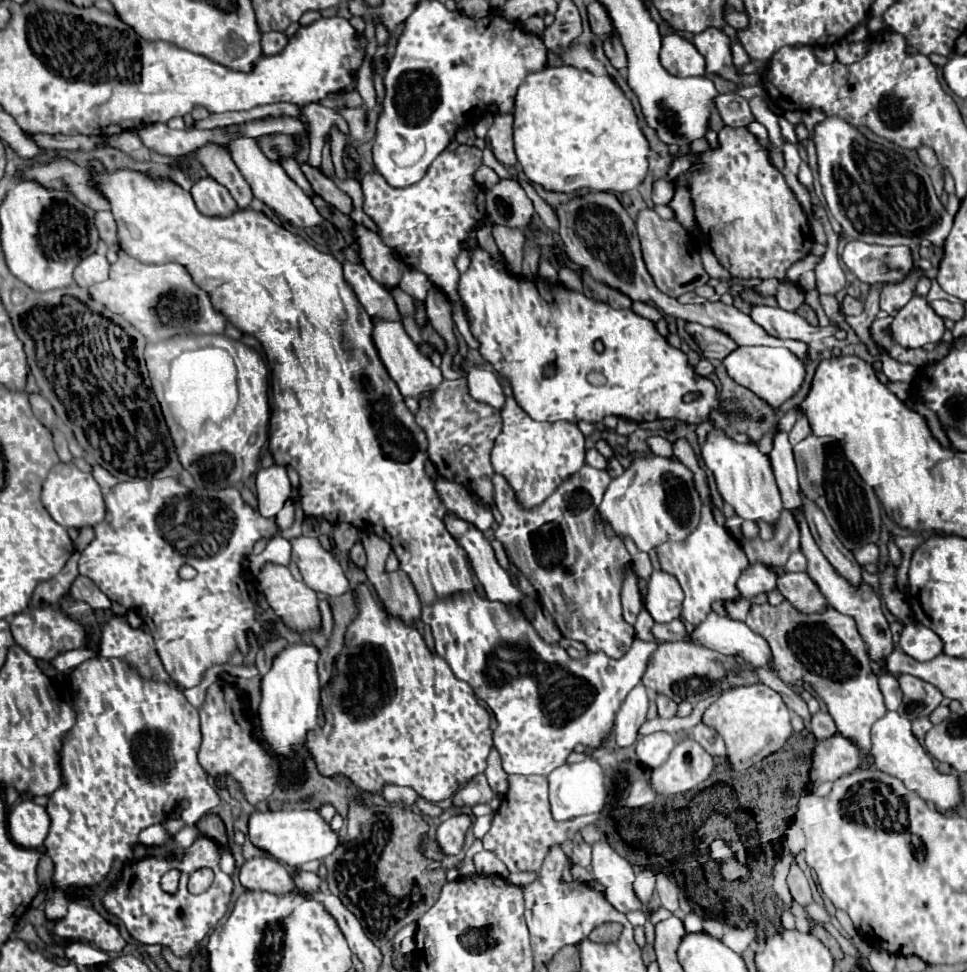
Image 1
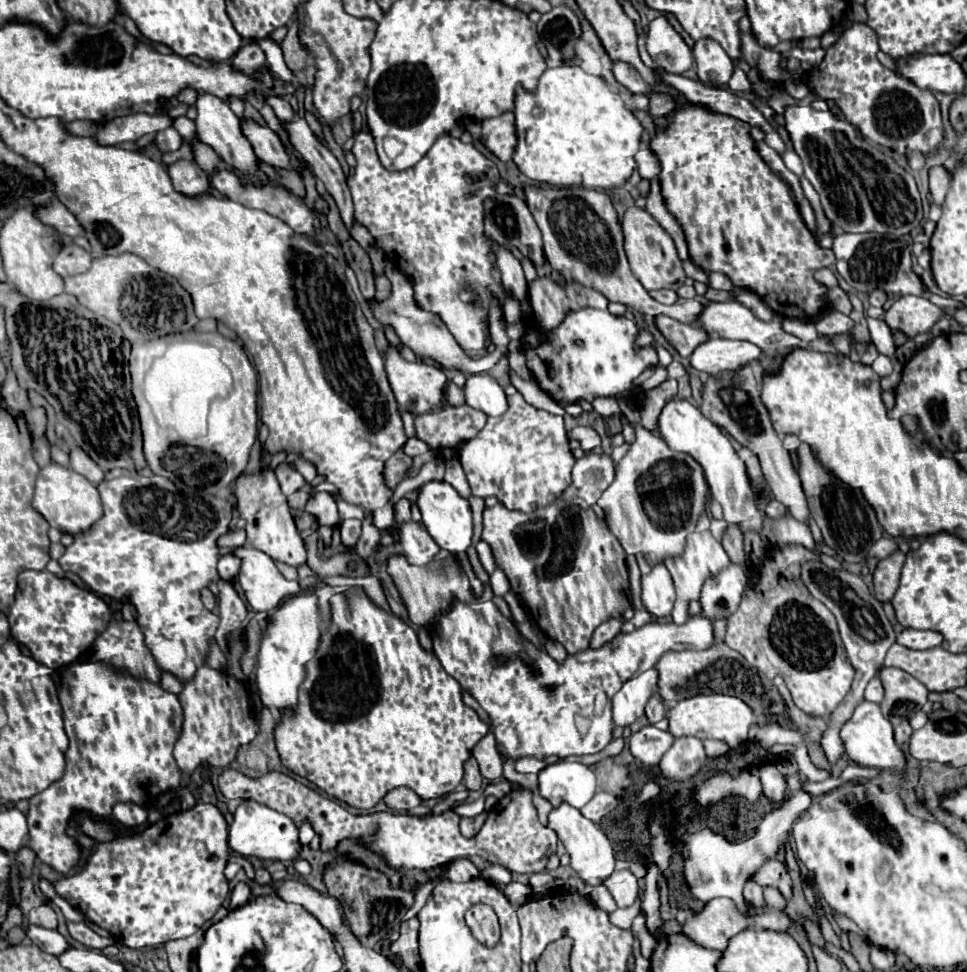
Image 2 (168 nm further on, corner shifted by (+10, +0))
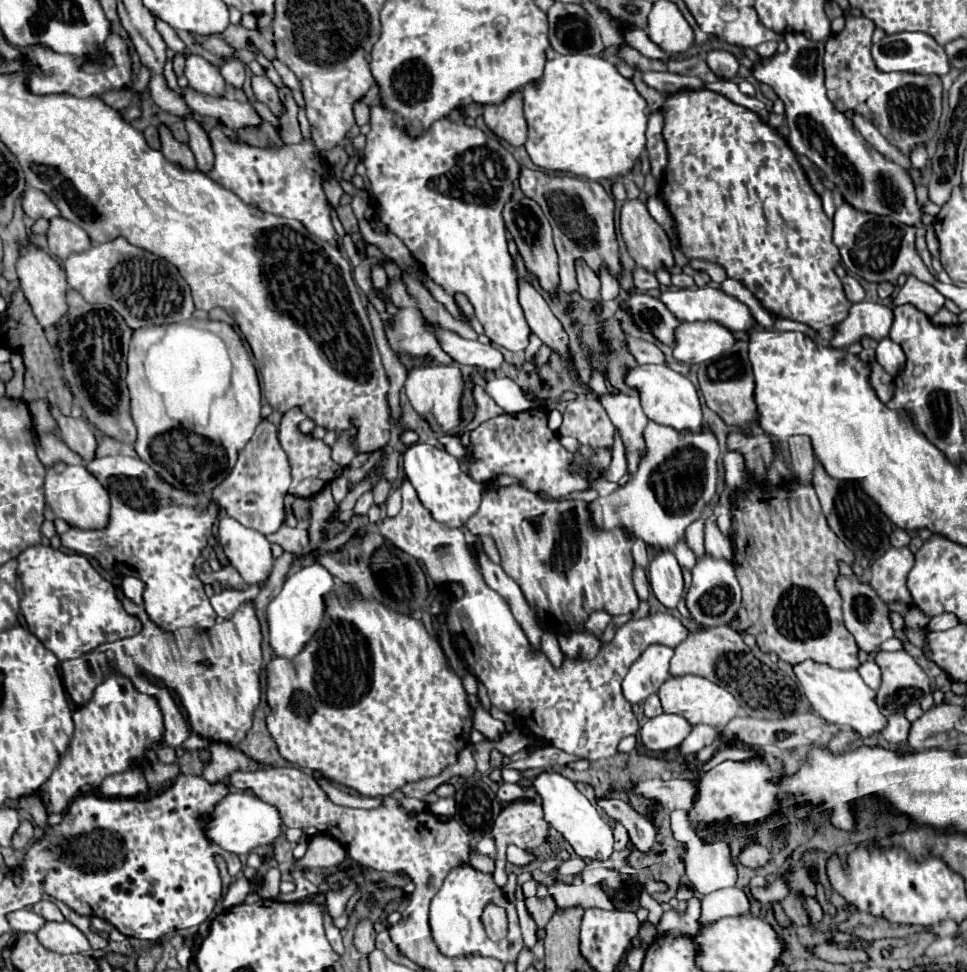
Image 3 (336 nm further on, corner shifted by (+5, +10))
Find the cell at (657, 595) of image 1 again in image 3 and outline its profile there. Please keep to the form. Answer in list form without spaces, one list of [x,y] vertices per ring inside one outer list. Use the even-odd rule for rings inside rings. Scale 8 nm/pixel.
[[[663,550],[649,564],[649,582],[653,594],[665,608],[677,608],[683,596],[683,574],[677,558],[671,550]]]

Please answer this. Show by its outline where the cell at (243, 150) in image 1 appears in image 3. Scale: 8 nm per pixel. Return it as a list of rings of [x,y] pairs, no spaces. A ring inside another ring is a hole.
[[[189,54],[185,58],[185,76],[189,80],[189,86],[203,92],[203,94],[211,94],[221,98],[223,96],[223,88],[225,88],[225,80],[219,74],[219,66],[205,60],[199,54]]]

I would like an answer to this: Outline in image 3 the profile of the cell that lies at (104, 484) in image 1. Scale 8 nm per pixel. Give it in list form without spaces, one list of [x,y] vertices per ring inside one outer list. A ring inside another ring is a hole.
[[[55,414],[55,420],[59,424],[61,440],[87,462],[93,460],[95,448],[97,448],[97,438],[93,436],[89,422],[85,418],[71,418],[71,416],[63,416],[63,414]]]

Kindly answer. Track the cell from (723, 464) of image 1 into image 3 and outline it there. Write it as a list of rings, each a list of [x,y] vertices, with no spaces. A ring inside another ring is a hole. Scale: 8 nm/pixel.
[[[643,364],[643,366],[627,368],[623,380],[627,386],[631,386],[639,392],[641,406],[649,420],[665,424],[665,426],[673,426],[675,430],[699,432],[705,428],[695,386],[683,374],[671,370],[667,364]]]

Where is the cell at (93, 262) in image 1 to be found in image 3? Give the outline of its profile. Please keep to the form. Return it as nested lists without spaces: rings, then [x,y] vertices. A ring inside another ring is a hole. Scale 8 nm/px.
[[[61,216],[49,220],[47,244],[49,244],[49,252],[59,256],[61,260],[65,260],[73,252],[83,252],[91,248],[91,240],[85,234],[85,230]]]

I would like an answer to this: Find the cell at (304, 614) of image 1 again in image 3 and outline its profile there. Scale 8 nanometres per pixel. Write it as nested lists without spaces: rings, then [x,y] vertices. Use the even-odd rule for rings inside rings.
[[[223,516],[219,520],[219,544],[229,564],[247,584],[265,584],[273,568],[273,554],[271,544],[261,532],[245,528],[231,516]]]

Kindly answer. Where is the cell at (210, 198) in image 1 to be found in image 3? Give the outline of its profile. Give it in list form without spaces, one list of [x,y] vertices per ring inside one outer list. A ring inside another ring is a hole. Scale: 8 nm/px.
[[[159,124],[157,130],[159,130],[159,138],[161,138],[161,152],[163,152],[163,156],[165,156],[169,162],[177,162],[177,164],[181,164],[181,166],[187,168],[187,170],[197,170],[197,166],[195,166],[195,156],[193,156],[193,152],[191,152],[191,148],[189,148],[187,144],[177,142],[177,140],[173,138],[169,126]]]

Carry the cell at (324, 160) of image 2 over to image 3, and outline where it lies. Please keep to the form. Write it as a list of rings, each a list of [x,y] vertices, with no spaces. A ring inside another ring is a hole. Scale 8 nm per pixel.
[[[253,74],[253,76],[251,76],[251,88],[253,88],[253,94],[257,96],[257,100],[265,102],[275,116],[281,116],[281,114],[285,112],[283,104],[279,102],[275,84],[273,84],[265,74],[263,74],[263,76],[255,76],[255,74]]]

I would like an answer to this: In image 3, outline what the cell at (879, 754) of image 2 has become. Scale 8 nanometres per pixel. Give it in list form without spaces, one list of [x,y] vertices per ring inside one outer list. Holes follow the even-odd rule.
[[[805,660],[805,662],[793,664],[793,672],[805,696],[809,698],[813,710],[817,710],[817,714],[823,716],[827,722],[833,722],[837,726],[851,726],[861,734],[861,738],[879,734],[887,724],[887,718],[879,712],[875,704],[875,690],[871,690],[863,682],[857,670],[835,670],[827,664]]]

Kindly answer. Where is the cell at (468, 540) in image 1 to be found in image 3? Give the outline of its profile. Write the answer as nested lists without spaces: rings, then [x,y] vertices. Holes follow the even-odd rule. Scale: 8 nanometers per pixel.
[[[401,428],[399,440],[405,446],[405,450],[403,450],[405,474],[407,474],[409,482],[413,484],[413,488],[417,490],[419,500],[423,502],[423,506],[433,514],[433,518],[437,522],[443,522],[443,524],[453,526],[453,528],[465,526],[469,516],[473,516],[477,512],[479,504],[481,504],[483,484],[475,482],[461,468],[459,460],[453,458],[451,454],[447,454],[445,450],[429,446],[429,444],[421,444],[419,436],[413,430]]]

